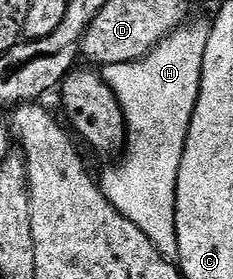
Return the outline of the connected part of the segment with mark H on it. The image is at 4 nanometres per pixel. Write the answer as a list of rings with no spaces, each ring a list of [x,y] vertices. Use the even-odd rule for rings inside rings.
[[[194,21],[170,33],[144,59],[132,63],[116,63],[107,65],[101,70],[102,78],[112,87],[120,107],[124,111],[126,120],[126,147],[121,154],[119,165],[110,165],[100,173],[102,194],[164,255],[164,259],[172,262],[178,260],[178,240],[176,239],[176,191],[178,190],[178,176],[180,175],[180,159],[184,155],[184,147],[188,139],[188,131],[192,123],[194,108],[200,95],[202,82],[202,68],[204,67],[204,47],[208,47],[211,22]]]

